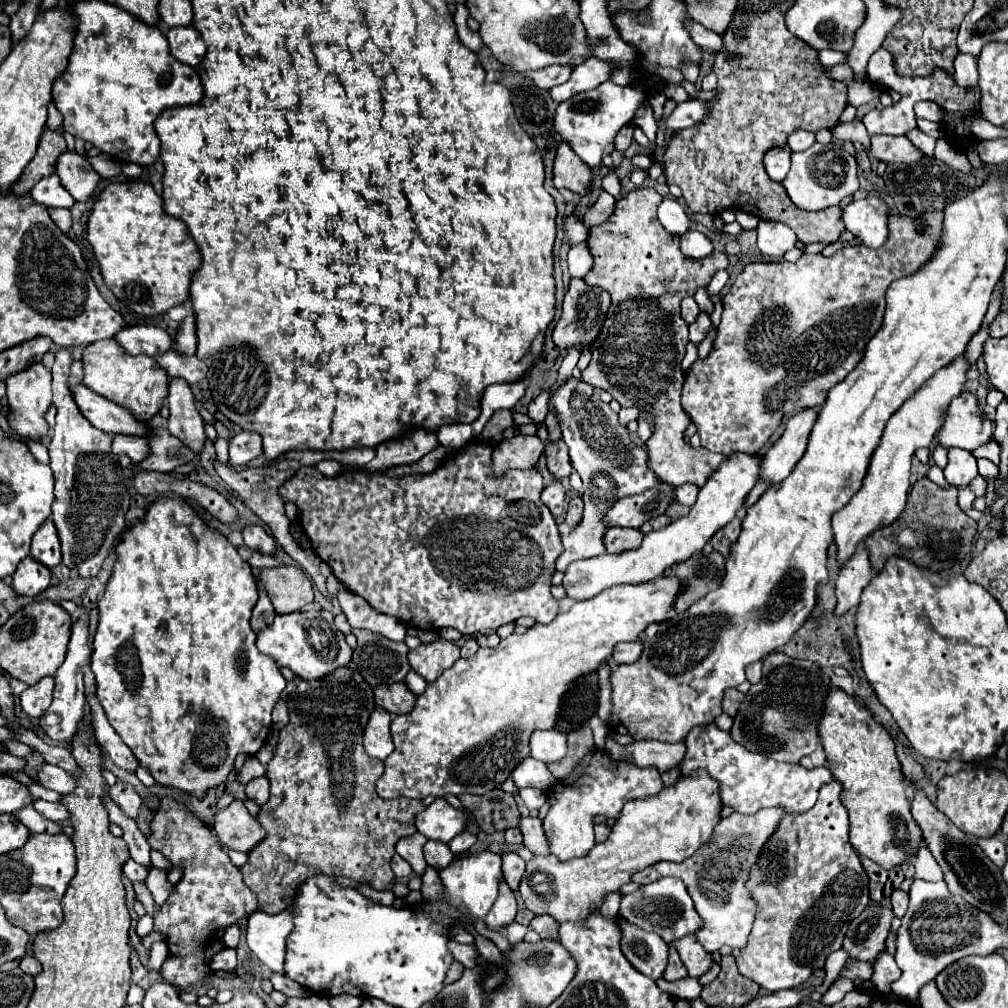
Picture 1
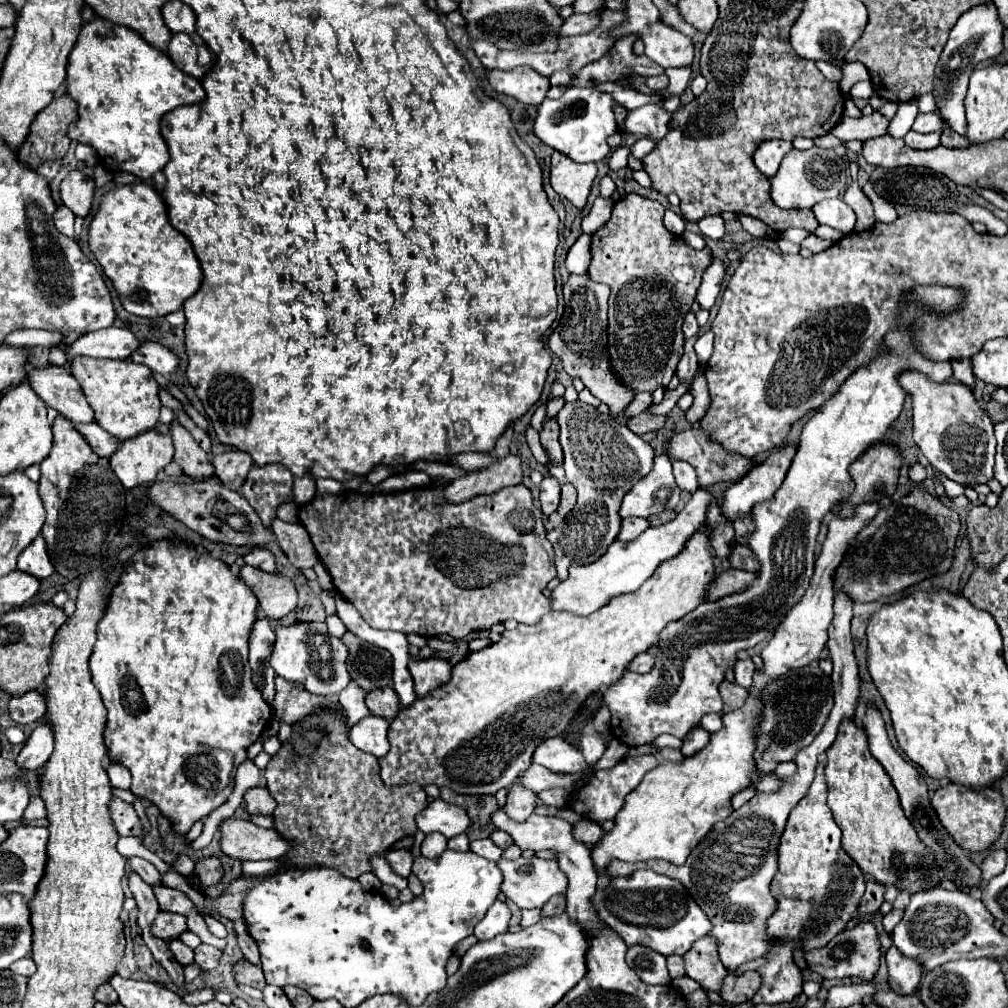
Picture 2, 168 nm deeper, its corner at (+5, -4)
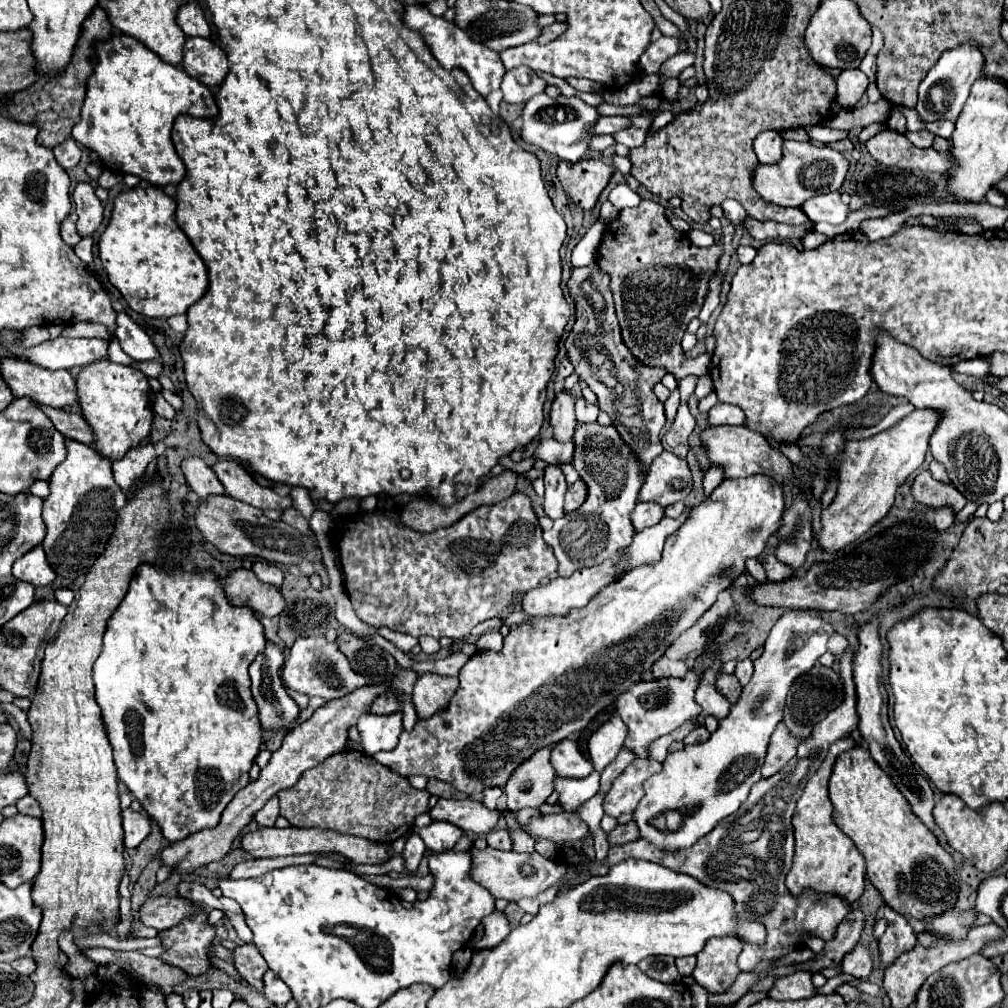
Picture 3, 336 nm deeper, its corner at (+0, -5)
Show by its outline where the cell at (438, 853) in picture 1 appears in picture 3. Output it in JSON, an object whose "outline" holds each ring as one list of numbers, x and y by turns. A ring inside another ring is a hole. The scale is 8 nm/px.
{"outline":[[432,821,430,827,414,829,414,831,422,837,426,847,434,853,454,849,458,839,462,837,462,831,458,827,452,827,452,823,440,823,440,821]]}

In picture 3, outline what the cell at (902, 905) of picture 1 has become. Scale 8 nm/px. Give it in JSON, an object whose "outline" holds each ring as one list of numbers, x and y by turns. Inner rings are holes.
{"outline":[[896,915,892,925,886,927,884,935,880,937,880,959,884,967,888,967,900,953,912,949,916,945,916,933,906,921,904,915]]}

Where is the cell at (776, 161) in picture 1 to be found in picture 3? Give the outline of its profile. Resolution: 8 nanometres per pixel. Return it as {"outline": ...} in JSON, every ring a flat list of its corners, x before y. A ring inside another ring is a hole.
{"outline":[[764,131,754,139,754,151,762,165,776,165,782,159,784,139,778,131]]}

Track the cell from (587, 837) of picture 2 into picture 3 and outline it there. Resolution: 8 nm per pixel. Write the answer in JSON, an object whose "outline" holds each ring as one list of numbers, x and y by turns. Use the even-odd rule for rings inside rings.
{"outline":[[566,811,532,819,530,825,526,827,526,831,534,839,548,839,552,843,582,839,590,833,588,825,576,813,566,813]]}

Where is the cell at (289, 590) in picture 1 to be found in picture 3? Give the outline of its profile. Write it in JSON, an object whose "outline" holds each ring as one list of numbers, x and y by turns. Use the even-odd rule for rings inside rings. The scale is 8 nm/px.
{"outline":[[252,569,232,571,224,581,224,589,232,605,250,605,262,617,278,617,284,611,280,587,260,581]]}

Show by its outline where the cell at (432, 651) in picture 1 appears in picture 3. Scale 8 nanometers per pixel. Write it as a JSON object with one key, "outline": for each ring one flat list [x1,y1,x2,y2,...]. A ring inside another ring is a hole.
{"outline":[[422,673,412,693,412,703,418,711,418,717,430,717,436,711,444,709,450,697,456,693,456,687,458,687,458,677]]}

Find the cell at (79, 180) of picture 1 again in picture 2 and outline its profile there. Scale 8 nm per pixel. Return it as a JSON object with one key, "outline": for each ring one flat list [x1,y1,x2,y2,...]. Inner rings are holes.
{"outline":[[77,170,69,172,67,178,61,182,61,200,79,218,85,218,89,214,93,206,93,192,95,192,93,178]]}

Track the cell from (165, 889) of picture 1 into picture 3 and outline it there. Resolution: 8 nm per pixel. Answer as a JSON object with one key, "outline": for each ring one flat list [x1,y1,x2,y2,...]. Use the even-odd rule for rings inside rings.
{"outline":[[256,945,236,947,236,953,232,953,232,957,234,957,234,967,242,975,242,979,248,981,248,985,252,985,258,993,262,993,264,989,262,979,264,979,264,973,268,971,268,965,260,955,260,951,256,949]]}

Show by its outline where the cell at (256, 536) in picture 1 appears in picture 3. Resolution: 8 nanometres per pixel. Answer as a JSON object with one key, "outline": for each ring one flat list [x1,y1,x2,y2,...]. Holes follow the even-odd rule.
{"outline":[[254,561,252,571,254,571,254,573,258,575,258,579,264,581,264,583,270,583,270,585,276,585,276,587,282,585,284,575,282,575,282,571,280,571,274,563,268,563,268,561]]}

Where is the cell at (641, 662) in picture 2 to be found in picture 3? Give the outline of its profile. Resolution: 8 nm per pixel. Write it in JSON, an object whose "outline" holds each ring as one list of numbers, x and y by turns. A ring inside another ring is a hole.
{"outline":[[660,657,652,665,652,675,654,677,684,677,688,669,690,669,690,665,684,661,672,661,668,657]]}

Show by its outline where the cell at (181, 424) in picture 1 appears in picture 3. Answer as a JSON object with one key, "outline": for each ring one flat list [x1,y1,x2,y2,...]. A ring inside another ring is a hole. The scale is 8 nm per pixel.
{"outline":[[186,457,182,461,182,473,186,477,186,483,198,497,224,493,224,487,214,475,212,467,208,467,200,457]]}

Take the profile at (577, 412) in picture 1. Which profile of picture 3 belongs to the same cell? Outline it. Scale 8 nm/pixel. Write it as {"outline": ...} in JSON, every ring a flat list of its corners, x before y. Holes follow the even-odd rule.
{"outline":[[598,421,578,423,572,441,574,441,572,465,578,471,580,479,586,483,588,495,586,495,586,501,576,511,566,513,562,519,556,519,554,527,550,531,544,531,544,541,554,549,554,555,558,559,558,575,560,577,570,577,574,571,598,565,604,559,616,559,618,557,616,551,620,547,626,547,628,543,632,543,632,535,636,531,630,521,630,511,638,503,638,491,640,491,644,477,646,477,644,465,634,455,634,451,620,439,620,433,612,425,604,427]]}

